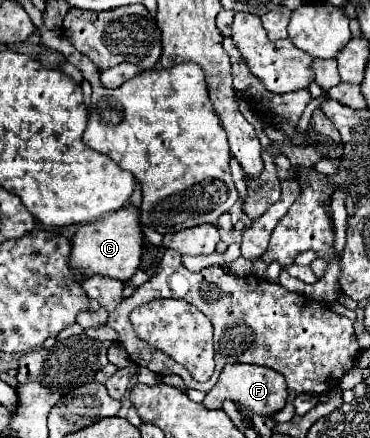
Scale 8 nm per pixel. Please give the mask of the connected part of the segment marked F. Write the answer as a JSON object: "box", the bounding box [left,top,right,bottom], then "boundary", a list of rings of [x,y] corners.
{"box":[203,365,287,417],"boundary":[[[227,365],[223,367],[217,385],[205,395],[203,405],[209,409],[221,409],[223,401],[233,401],[239,403],[241,415],[243,417],[253,417],[253,415],[275,415],[281,411],[287,403],[287,385],[283,375],[269,367],[259,367],[259,365]]]}

